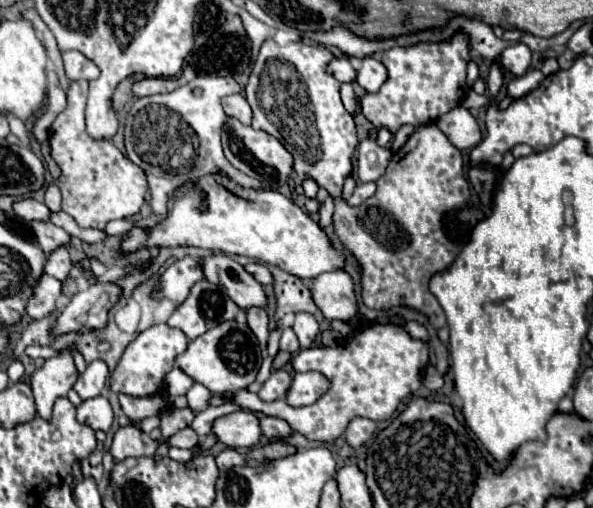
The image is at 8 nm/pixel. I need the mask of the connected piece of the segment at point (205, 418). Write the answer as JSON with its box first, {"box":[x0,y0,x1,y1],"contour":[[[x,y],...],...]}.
{"box":[190,403,246,437],"contour":[[[224,403],[224,405],[218,405],[218,407],[212,407],[212,405],[210,405],[206,411],[202,411],[202,413],[198,413],[198,415],[194,417],[194,421],[190,423],[190,427],[192,427],[200,437],[204,437],[204,435],[210,433],[210,429],[212,429],[212,425],[214,425],[216,419],[220,419],[220,417],[224,417],[224,415],[230,415],[230,413],[234,413],[234,411],[246,411],[246,409],[240,407],[238,403]]]}

